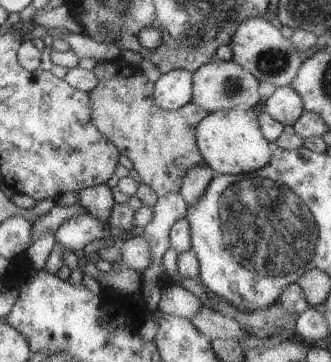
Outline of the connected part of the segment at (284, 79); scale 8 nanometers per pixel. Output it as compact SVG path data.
M249 17L242 21L229 45L233 51L232 60L249 70L259 83L266 82L277 88L291 85L302 66L300 54L295 50L293 42L281 34L279 27L273 26L262 17Z

